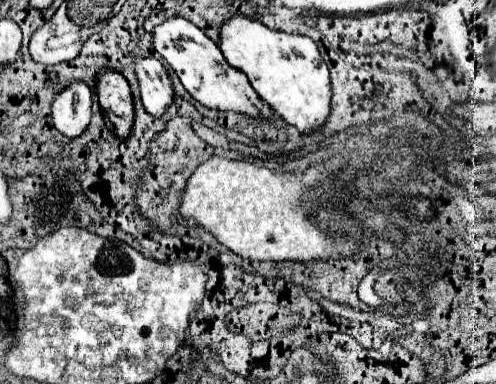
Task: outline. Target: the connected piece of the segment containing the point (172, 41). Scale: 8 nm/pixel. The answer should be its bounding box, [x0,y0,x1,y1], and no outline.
[153,16,273,120]

